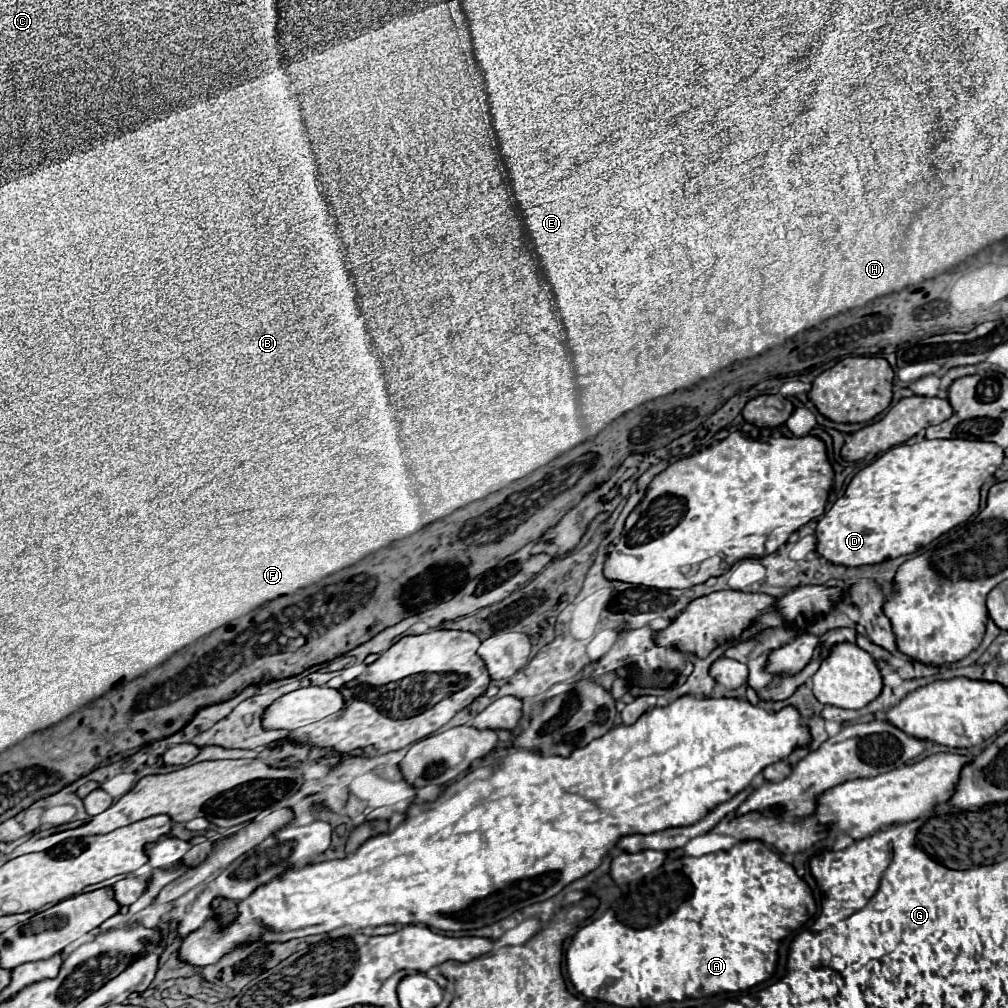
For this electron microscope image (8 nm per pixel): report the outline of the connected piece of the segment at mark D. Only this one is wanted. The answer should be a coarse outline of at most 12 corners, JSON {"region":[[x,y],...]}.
{"region":[[900,444],[818,518],[840,566],[916,552],[980,508],[1004,452]]}

